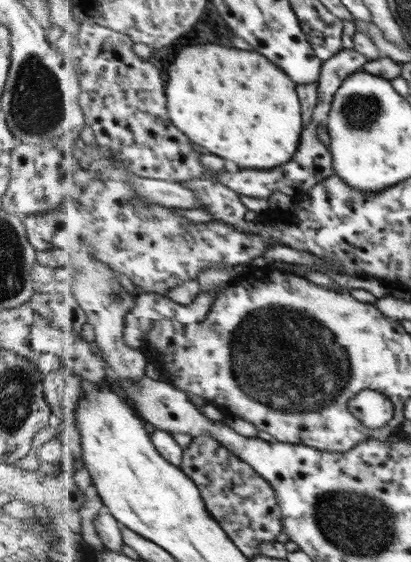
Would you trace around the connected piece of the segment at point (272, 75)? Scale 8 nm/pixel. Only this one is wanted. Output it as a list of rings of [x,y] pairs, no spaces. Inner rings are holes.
[[[219,44],[189,46],[179,52],[175,64],[168,70],[168,110],[178,126],[195,144],[233,161],[239,169],[267,170],[287,164],[299,150],[305,122],[298,83],[281,67],[259,52],[225,48]]]

